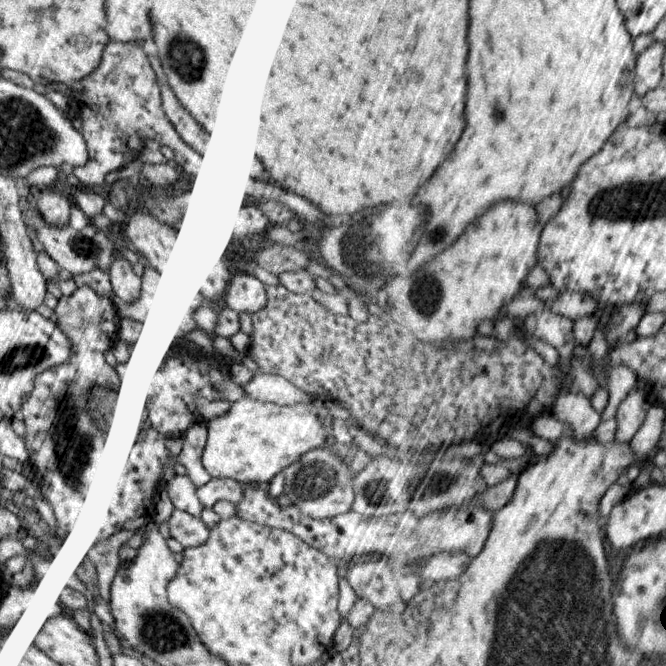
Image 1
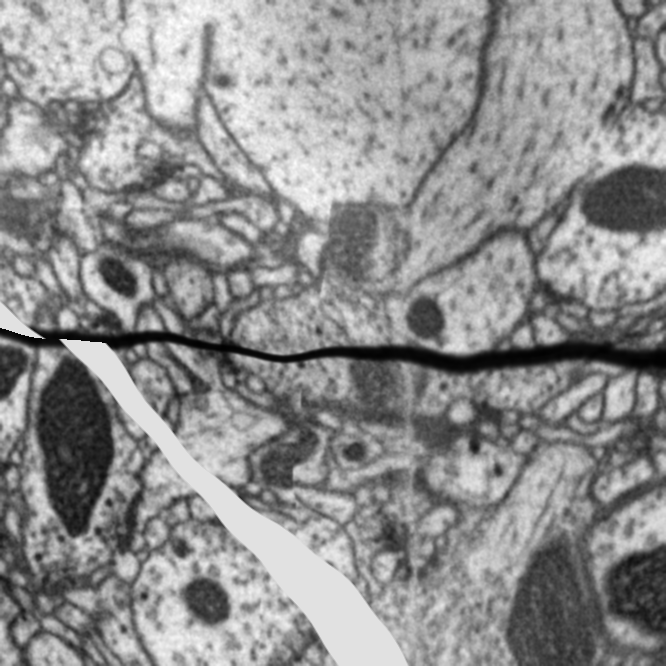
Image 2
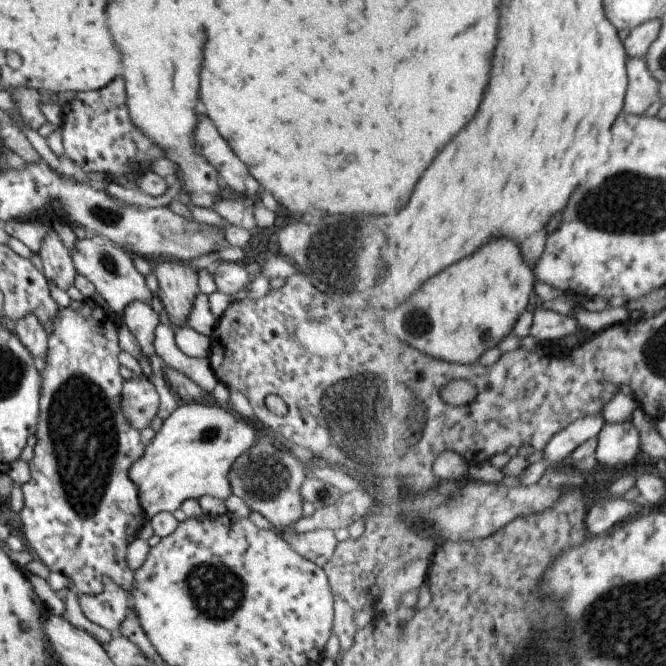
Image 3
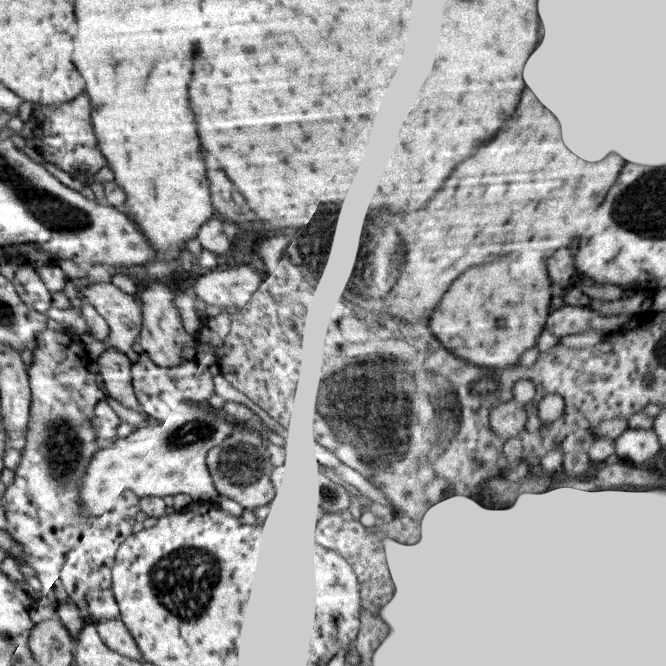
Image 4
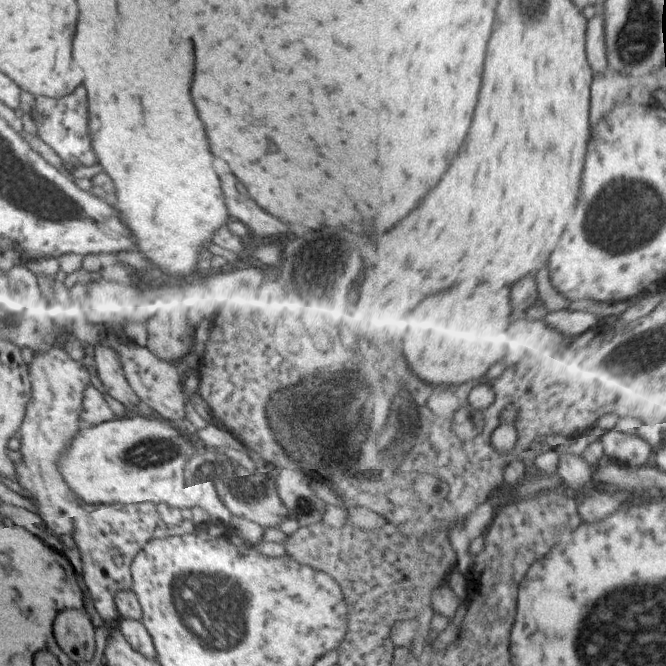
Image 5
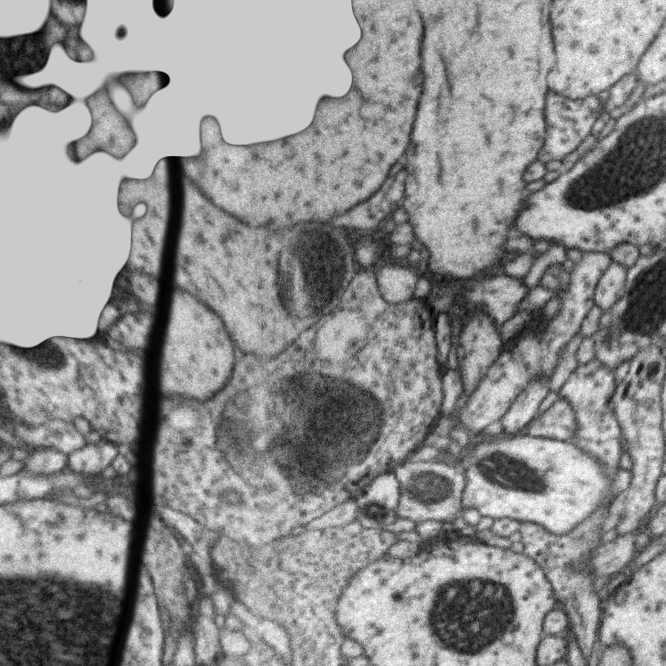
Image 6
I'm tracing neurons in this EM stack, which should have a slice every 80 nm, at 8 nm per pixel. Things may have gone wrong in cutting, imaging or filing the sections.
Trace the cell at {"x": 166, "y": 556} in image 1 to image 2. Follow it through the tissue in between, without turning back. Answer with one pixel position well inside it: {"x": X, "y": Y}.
{"x": 110, "y": 603}

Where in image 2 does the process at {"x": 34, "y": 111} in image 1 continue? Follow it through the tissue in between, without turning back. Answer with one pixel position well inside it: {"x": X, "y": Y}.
{"x": 29, "y": 144}

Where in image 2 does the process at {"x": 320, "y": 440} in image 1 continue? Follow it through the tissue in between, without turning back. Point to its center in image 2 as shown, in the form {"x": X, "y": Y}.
{"x": 217, "y": 430}

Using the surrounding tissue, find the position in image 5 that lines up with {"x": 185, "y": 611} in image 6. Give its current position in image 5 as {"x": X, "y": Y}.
{"x": 490, "y": 614}

